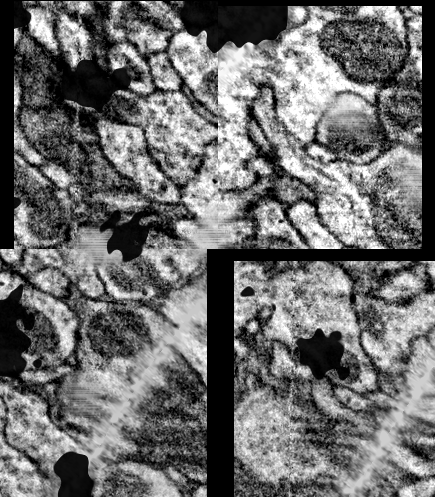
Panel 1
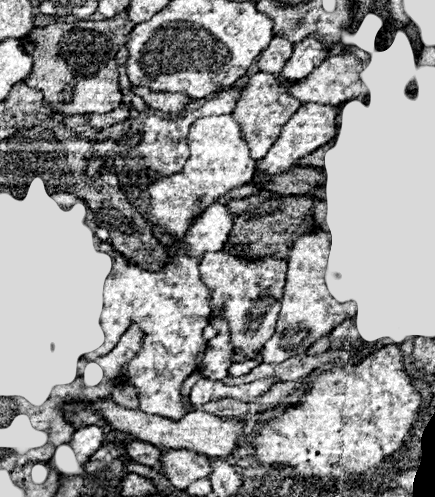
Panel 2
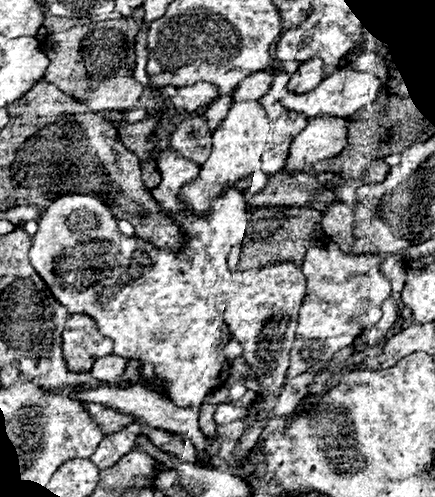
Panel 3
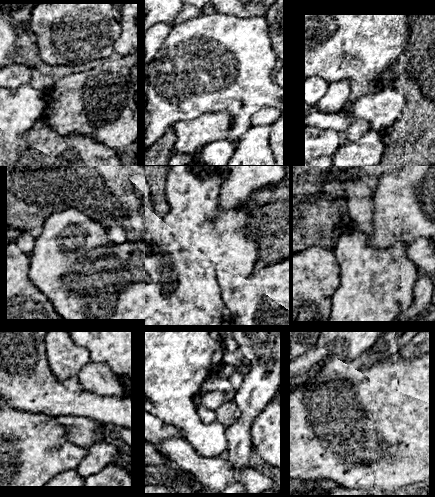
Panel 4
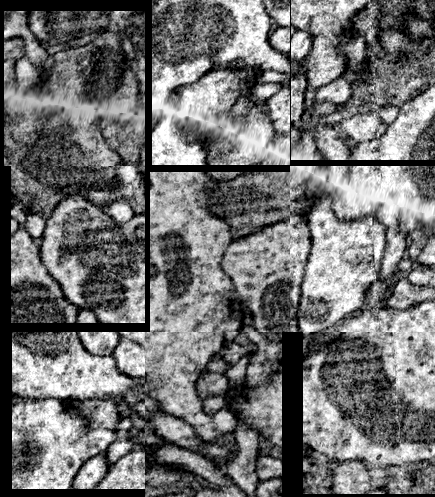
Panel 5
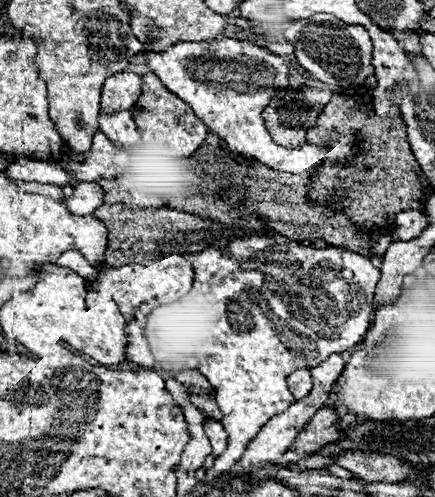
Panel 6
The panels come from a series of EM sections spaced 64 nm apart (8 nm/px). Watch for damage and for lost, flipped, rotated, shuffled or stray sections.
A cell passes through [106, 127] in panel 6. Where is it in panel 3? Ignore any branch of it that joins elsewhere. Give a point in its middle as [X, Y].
[310, 75]

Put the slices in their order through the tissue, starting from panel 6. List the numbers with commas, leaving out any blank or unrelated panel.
6, 5, 4, 3, 2, 1

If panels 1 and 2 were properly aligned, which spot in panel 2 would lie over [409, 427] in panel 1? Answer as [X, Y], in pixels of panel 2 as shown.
[230, 406]

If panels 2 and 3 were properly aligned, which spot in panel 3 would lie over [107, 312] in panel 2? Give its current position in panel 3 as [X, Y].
[137, 307]

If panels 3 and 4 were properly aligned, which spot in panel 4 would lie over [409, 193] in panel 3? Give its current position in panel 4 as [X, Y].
[434, 176]

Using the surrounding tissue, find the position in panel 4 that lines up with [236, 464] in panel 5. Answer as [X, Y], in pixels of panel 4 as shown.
[228, 483]

